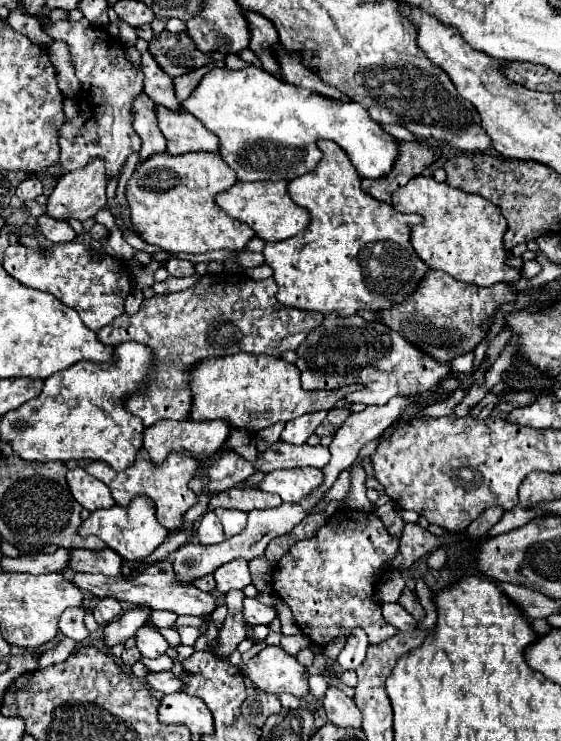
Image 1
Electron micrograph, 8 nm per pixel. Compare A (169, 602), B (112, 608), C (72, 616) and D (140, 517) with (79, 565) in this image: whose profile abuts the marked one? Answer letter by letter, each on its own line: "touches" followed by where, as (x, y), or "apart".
A: touches (98, 573)
B: apart
C: apart
D: touches (116, 552)

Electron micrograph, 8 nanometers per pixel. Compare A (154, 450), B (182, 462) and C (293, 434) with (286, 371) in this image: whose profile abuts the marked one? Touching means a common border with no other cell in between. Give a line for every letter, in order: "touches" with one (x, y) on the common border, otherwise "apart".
A: touches (212, 419)
B: apart
C: touches (304, 414)

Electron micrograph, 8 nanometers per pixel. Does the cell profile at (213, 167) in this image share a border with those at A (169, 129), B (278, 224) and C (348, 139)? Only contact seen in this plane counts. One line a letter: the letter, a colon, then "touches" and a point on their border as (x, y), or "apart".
A: touches (191, 152)
B: touches (230, 214)
C: touches (229, 165)

